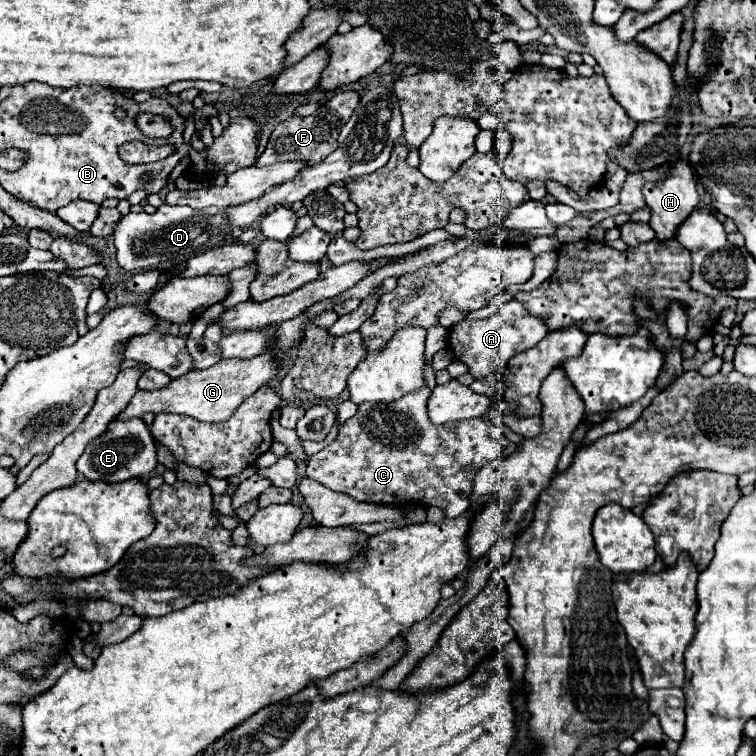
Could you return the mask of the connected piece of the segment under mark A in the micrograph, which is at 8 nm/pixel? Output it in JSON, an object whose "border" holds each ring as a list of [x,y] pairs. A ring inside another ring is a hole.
{"border":[[[514,299],[514,301],[504,303],[494,315],[490,315],[486,319],[476,319],[476,321],[464,319],[464,321],[452,325],[448,329],[448,345],[450,345],[452,353],[456,355],[456,359],[466,361],[470,373],[476,379],[482,379],[494,371],[506,369],[508,361],[516,353],[530,349],[540,339],[544,339],[546,333],[548,333],[546,319],[528,313],[528,309]],[[450,333],[452,333],[452,343],[450,343]]]}

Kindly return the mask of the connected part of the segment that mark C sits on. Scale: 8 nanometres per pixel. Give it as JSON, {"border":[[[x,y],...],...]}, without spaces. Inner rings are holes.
{"border":[[[416,389],[406,397],[390,403],[362,403],[358,413],[338,429],[338,437],[322,451],[310,455],[306,475],[332,491],[346,493],[356,501],[382,505],[420,505],[438,507],[446,517],[458,517],[470,509],[472,479],[478,469],[498,455],[508,455],[514,443],[488,417],[456,421],[448,425],[434,425],[426,411],[430,389]]]}

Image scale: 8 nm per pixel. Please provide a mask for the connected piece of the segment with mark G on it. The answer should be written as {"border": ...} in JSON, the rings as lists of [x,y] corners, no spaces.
{"border":[[[262,353],[252,359],[222,359],[208,369],[192,369],[192,373],[170,381],[170,385],[160,391],[138,391],[118,419],[144,417],[144,413],[180,413],[206,423],[226,421],[246,397],[256,393],[262,385],[268,385],[280,367],[282,361],[272,353]]]}

